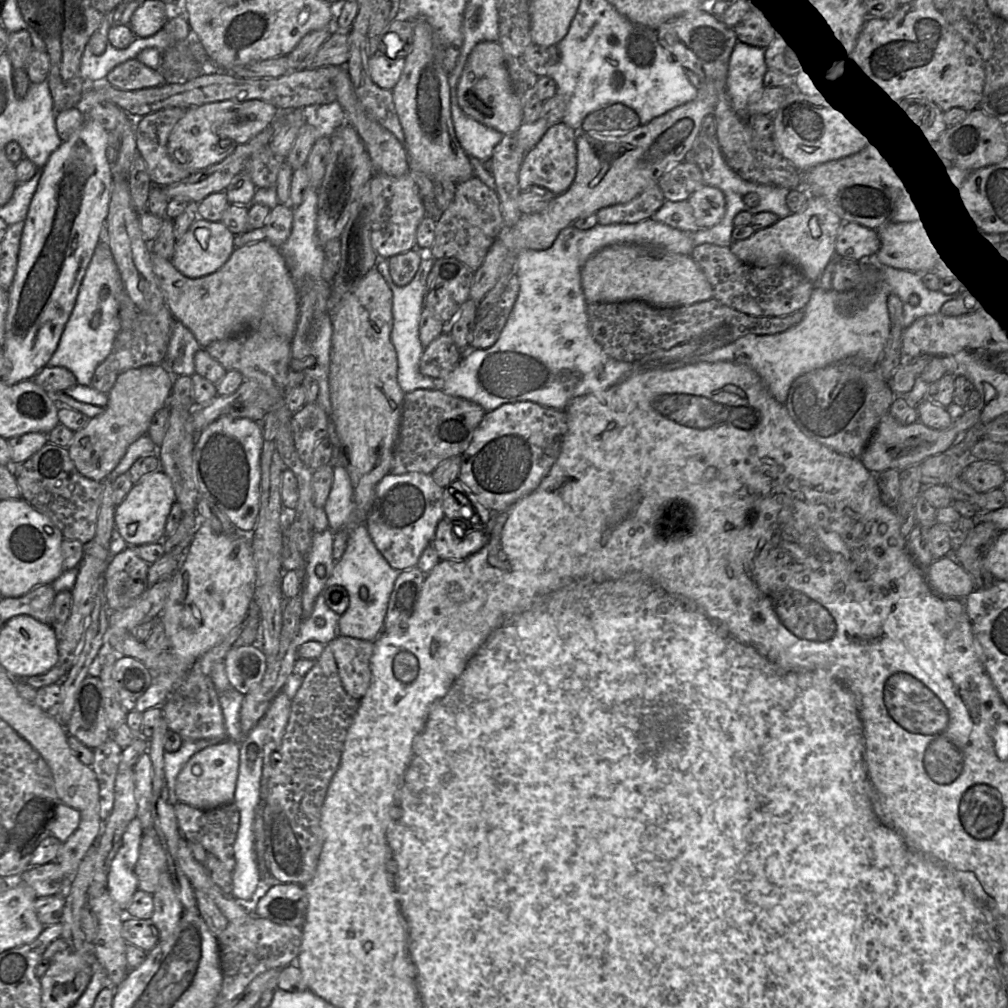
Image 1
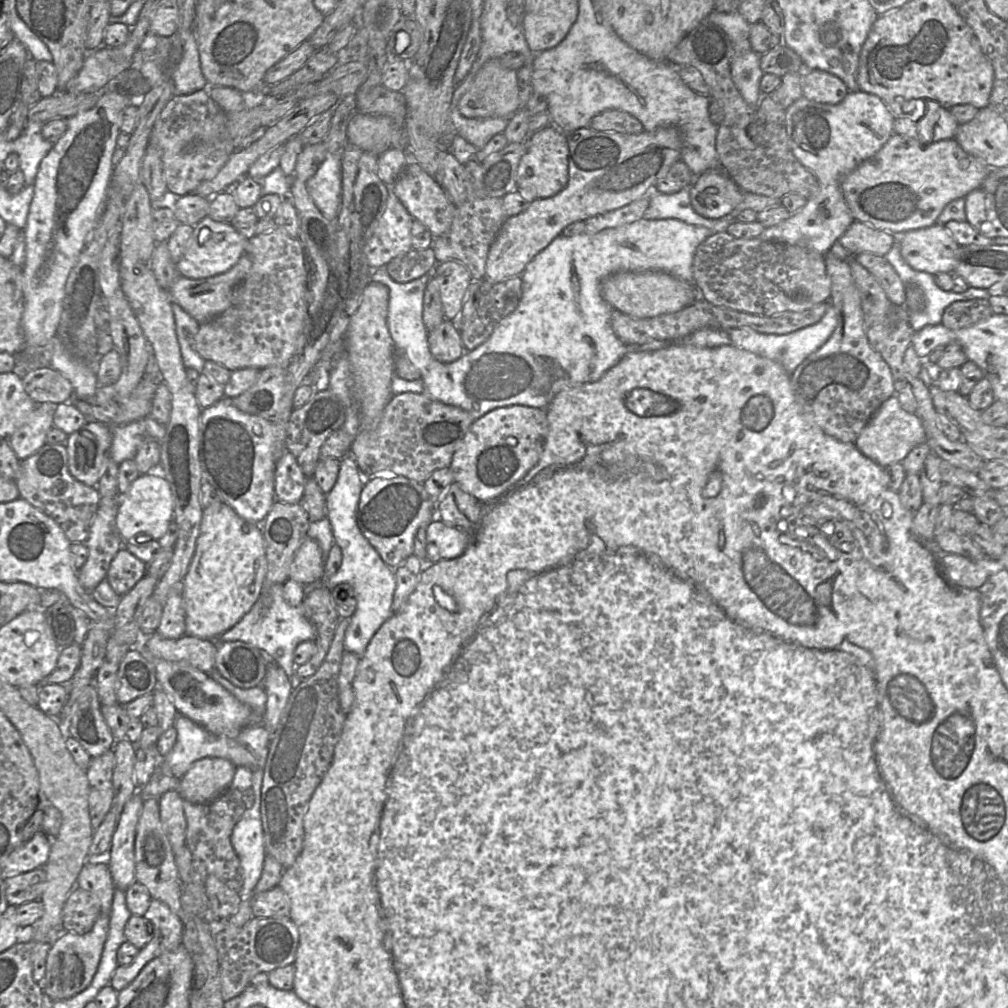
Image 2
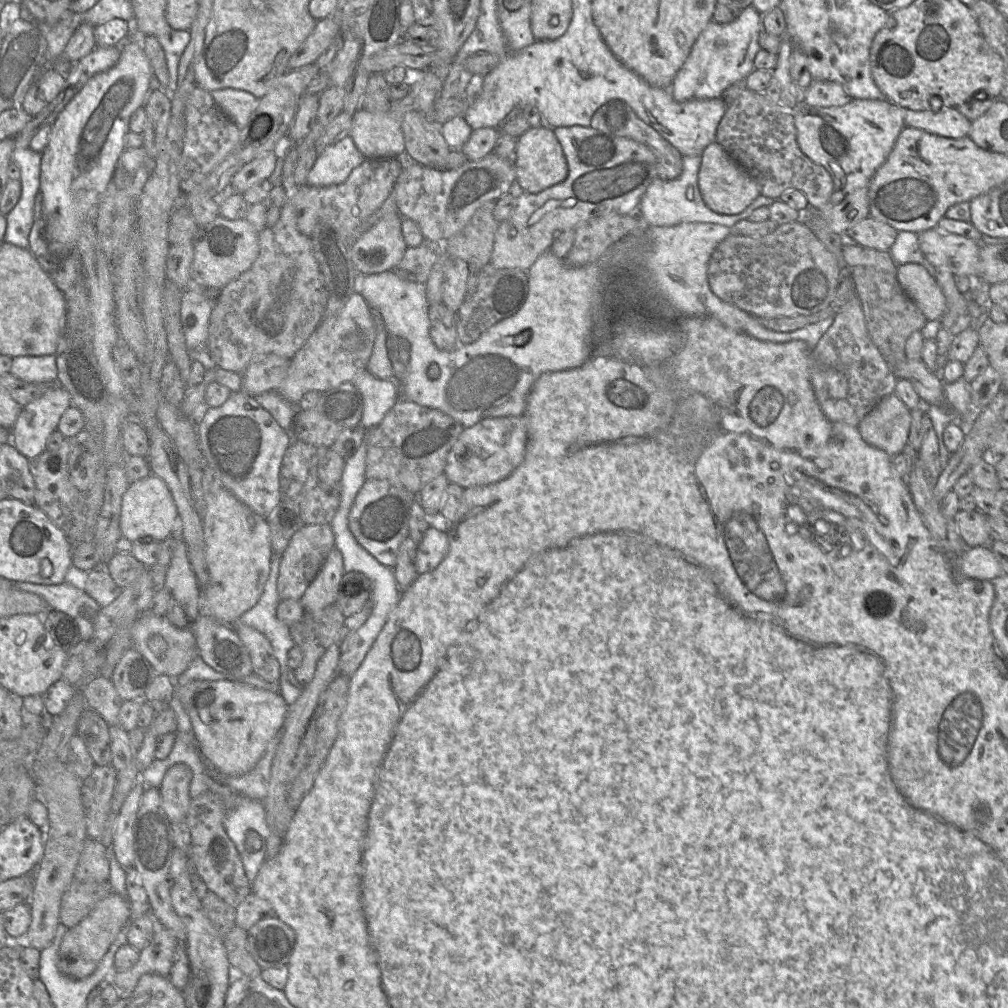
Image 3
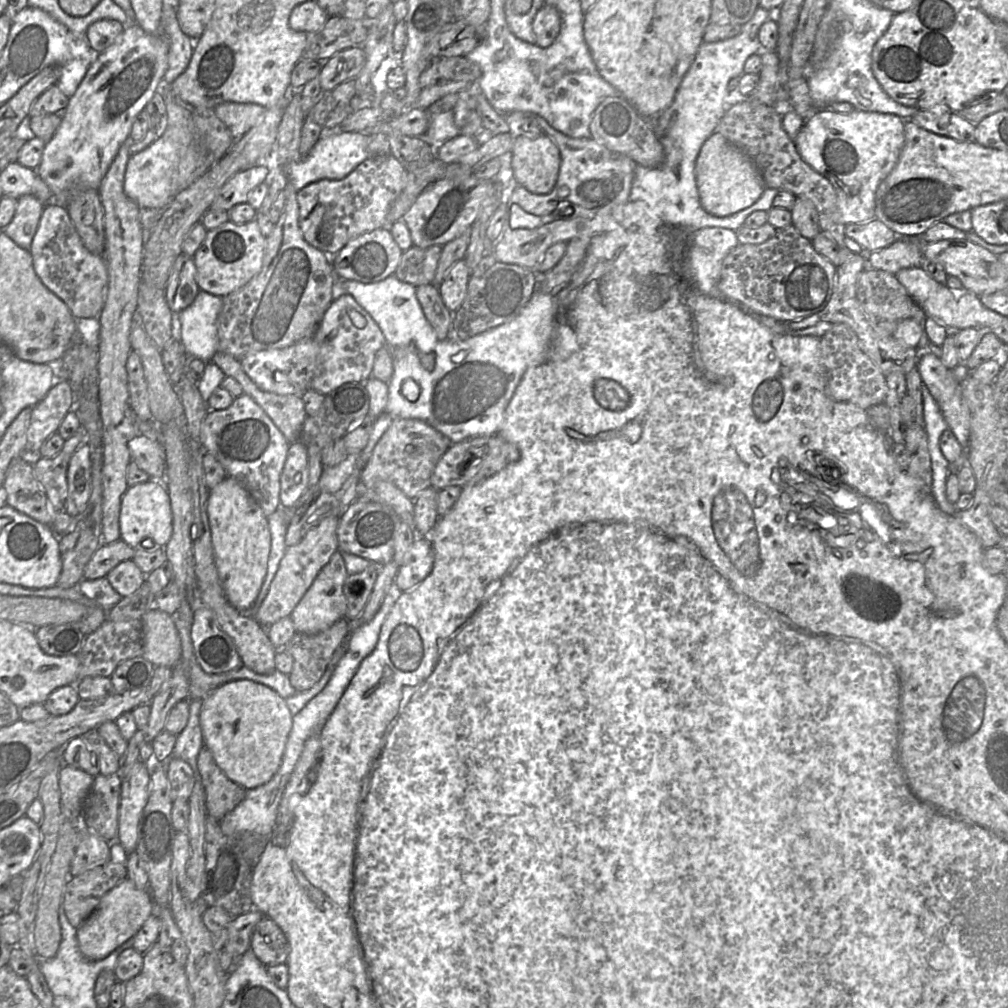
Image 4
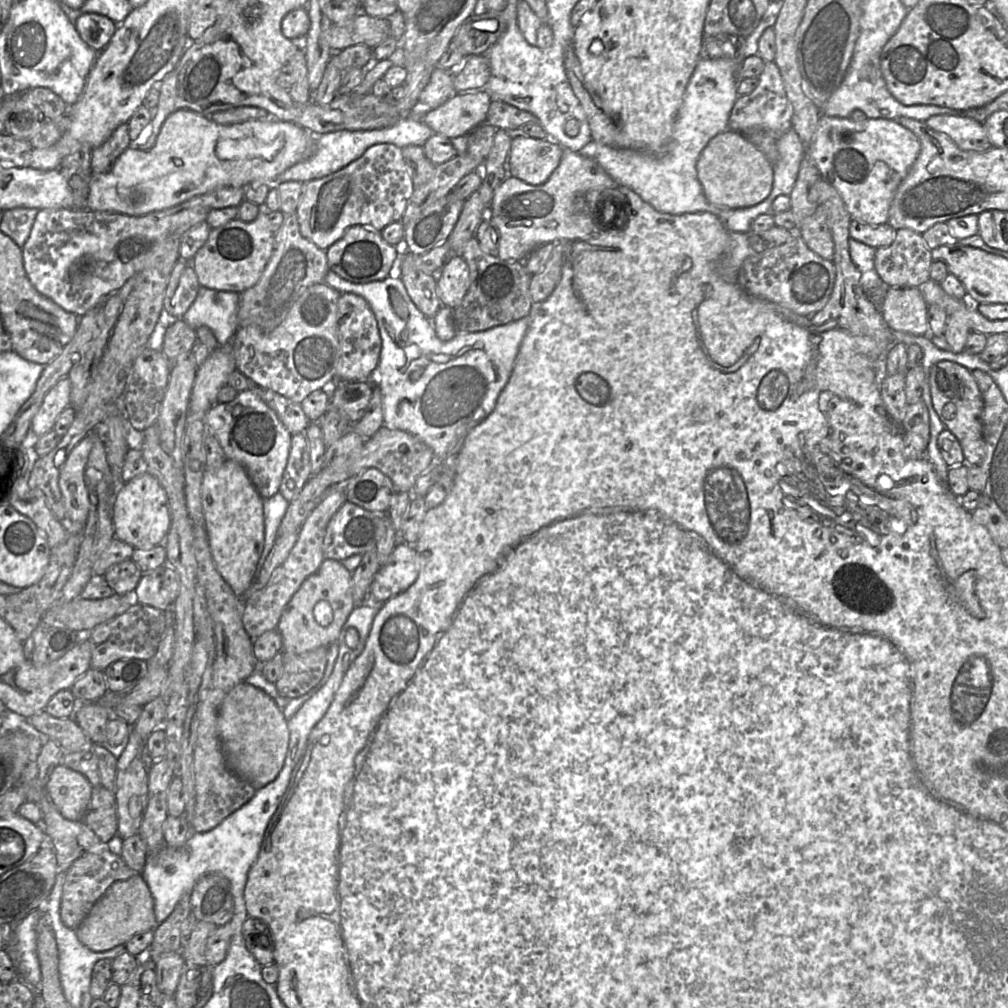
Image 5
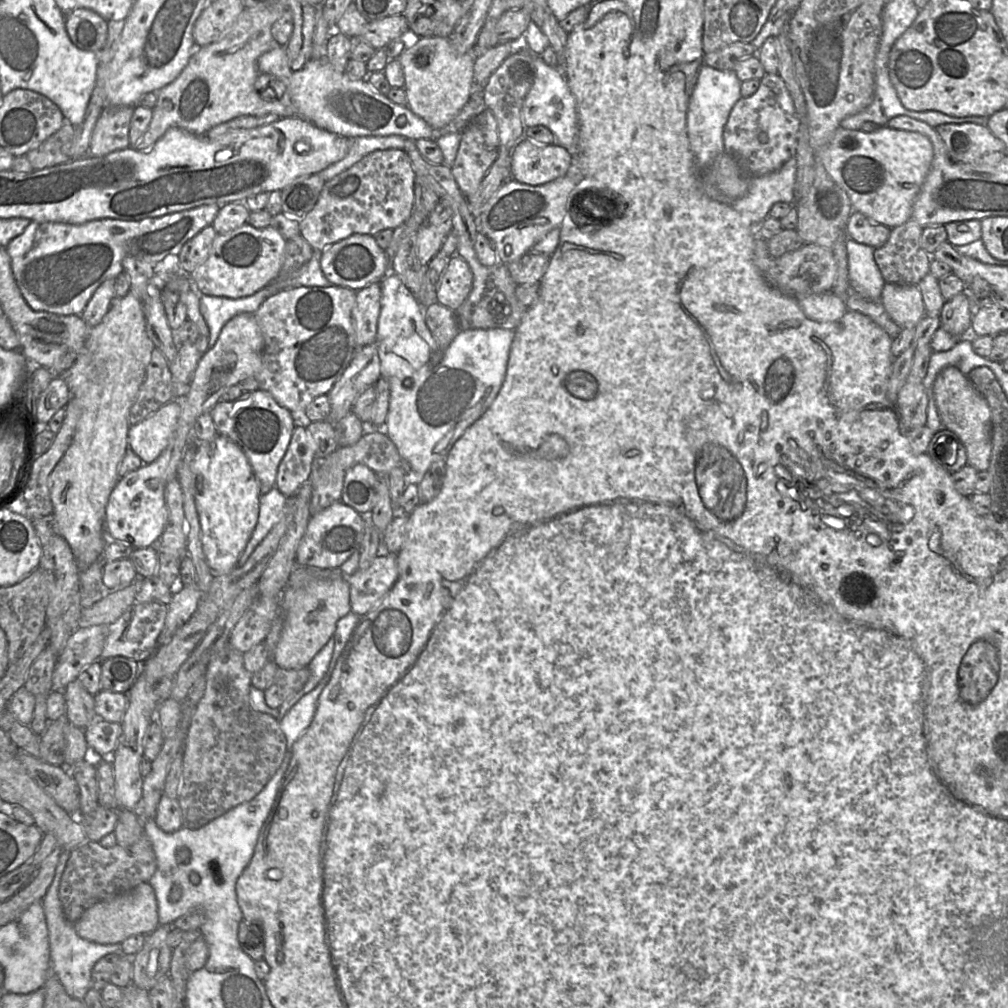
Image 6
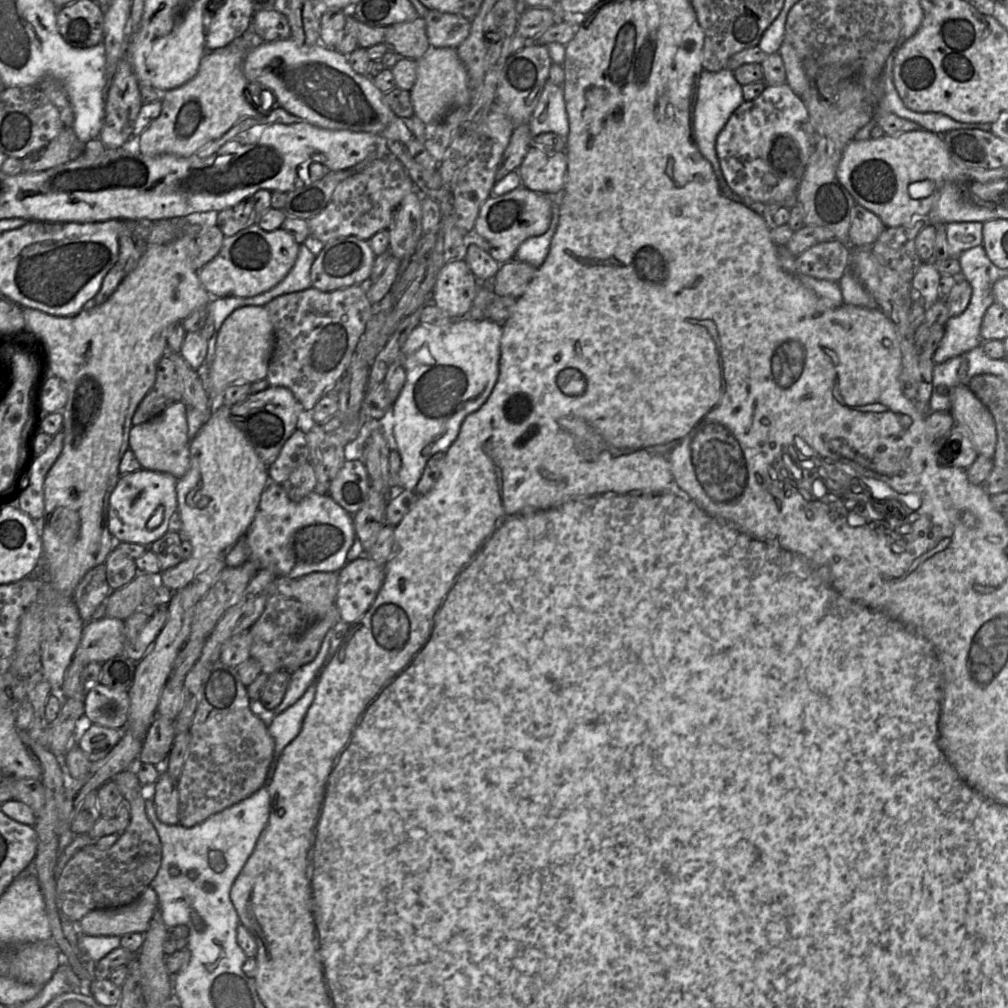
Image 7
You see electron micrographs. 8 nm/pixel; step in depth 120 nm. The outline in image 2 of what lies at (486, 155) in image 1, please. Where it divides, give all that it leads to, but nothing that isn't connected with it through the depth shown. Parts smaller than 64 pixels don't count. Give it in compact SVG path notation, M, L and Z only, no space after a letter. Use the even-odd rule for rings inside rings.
M452 99L449 110L455 134L463 137L478 150L482 149L494 135L504 132L509 119L503 117L467 118L459 112L458 102L459 99Z

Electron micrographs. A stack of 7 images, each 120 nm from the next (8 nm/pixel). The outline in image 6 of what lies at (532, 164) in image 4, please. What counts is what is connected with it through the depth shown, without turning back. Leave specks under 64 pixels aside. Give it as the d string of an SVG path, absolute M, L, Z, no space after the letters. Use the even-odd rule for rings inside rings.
M525 138L511 151L511 177L538 186L565 176L572 162L572 154L558 143L536 144Z

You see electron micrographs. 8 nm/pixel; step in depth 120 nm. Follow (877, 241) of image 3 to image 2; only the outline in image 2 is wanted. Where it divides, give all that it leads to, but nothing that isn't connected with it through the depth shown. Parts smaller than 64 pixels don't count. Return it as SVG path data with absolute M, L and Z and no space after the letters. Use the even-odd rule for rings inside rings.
M855 220L840 237L839 242L851 255L869 252L884 256L891 249L894 237L888 231Z

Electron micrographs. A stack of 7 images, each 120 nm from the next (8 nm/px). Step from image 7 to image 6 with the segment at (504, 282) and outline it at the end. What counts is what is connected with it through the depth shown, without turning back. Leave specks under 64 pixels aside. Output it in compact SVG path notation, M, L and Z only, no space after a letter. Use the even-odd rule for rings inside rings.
M529 251L518 260L509 264L508 270L517 285L533 284L539 282L545 274L550 256Z

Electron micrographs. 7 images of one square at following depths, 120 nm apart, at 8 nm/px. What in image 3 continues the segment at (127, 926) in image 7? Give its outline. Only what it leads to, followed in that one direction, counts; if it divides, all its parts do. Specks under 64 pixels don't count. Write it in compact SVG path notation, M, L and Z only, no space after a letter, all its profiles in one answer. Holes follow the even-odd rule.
M108 894L93 911L75 927L68 929L61 942L57 965L62 974L72 979L90 976L98 967L121 929L133 919L133 910L126 896Z

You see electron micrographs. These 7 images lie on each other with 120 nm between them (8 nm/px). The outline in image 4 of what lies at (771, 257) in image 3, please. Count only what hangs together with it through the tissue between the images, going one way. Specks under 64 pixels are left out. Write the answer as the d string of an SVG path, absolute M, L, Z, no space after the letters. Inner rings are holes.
M795 226L778 229L777 234L762 244L738 244L724 258L718 284L722 298L734 302L755 316L768 316L780 322L794 322L819 313L833 294L837 267L819 254L812 242Z

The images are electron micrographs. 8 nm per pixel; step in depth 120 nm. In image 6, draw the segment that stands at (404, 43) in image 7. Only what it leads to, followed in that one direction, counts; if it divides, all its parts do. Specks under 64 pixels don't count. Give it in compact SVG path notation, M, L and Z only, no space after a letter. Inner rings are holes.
M400 15L369 21L365 32L357 40L367 42L375 50L385 48L391 41L409 35L406 18Z

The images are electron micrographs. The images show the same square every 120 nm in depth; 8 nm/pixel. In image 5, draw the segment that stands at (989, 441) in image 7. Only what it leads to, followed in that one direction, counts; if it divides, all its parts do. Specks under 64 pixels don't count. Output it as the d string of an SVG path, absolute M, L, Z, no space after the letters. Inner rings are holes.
M942 360L930 368L929 386L933 407L946 429L953 433L960 443L966 464L969 466L978 466L982 462L986 452L981 422L984 402L971 371L956 362Z

